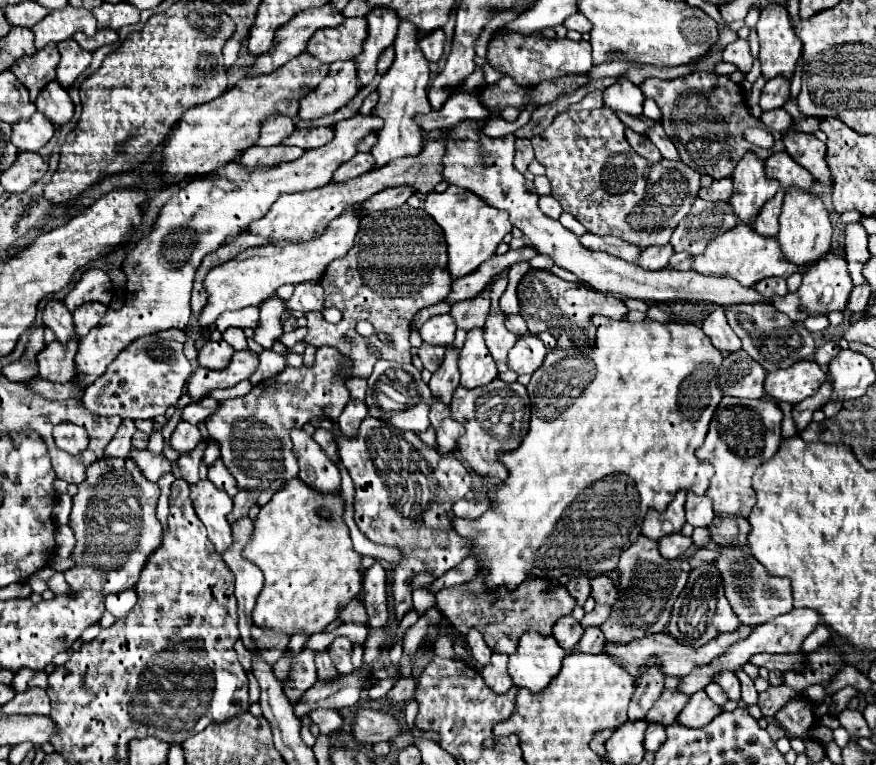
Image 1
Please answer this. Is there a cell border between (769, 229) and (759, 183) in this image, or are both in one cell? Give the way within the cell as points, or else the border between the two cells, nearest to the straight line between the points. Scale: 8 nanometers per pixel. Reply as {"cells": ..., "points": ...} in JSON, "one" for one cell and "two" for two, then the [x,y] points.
{"cells":"two","points":[[752,226],[762,207],[774,197],[781,186]]}

